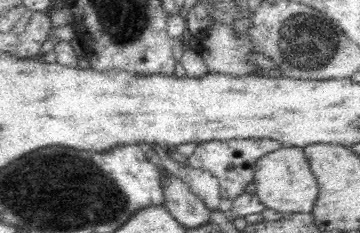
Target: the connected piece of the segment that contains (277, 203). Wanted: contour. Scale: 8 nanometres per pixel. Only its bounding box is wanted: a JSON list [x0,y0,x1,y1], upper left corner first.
[253,147,319,213]

